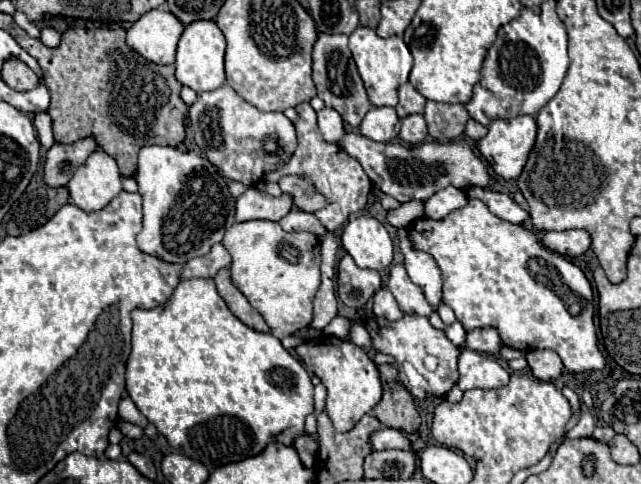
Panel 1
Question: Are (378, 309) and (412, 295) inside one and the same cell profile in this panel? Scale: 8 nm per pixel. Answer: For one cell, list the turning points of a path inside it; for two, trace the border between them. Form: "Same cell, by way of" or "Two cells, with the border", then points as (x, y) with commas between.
Two cells, with the border (384, 282), (395, 296), (403, 315)

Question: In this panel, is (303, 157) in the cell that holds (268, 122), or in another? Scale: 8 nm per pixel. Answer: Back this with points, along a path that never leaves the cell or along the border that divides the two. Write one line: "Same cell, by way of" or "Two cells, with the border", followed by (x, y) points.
Two cells, with the border (264, 178), (264, 174), (267, 171), (280, 169), (285, 163), (288, 163), (291, 155), (295, 152), (297, 136), (294, 122)

